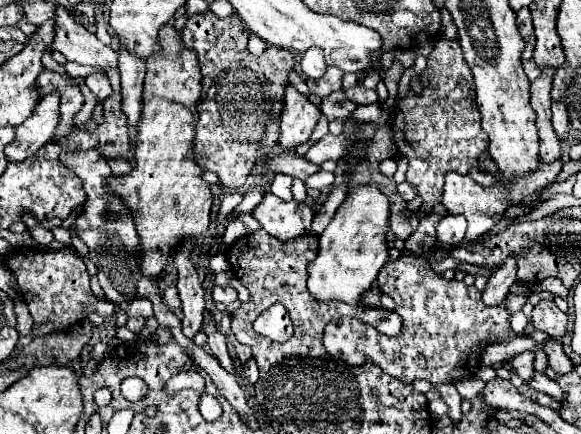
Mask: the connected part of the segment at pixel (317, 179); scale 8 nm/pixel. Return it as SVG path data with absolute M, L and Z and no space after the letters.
M318 170L308 180L304 180L304 186L308 190L320 190L322 186L330 186L330 184L334 184L334 174L332 172L324 172L324 170Z

